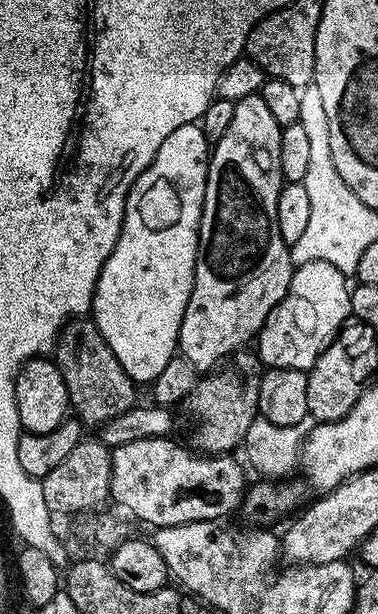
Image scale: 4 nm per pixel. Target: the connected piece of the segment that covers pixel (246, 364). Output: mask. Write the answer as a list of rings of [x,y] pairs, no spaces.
[[[243,347],[236,353],[231,353],[229,358],[217,366],[213,371],[207,372],[198,382],[198,386],[190,392],[186,398],[185,408],[190,408],[192,416],[198,420],[198,426],[194,429],[195,450],[201,451],[206,455],[226,455],[234,448],[241,446],[248,435],[248,427],[252,427],[254,418],[259,416],[258,396],[260,395],[260,383],[262,382],[263,366],[258,360],[257,352]]]

